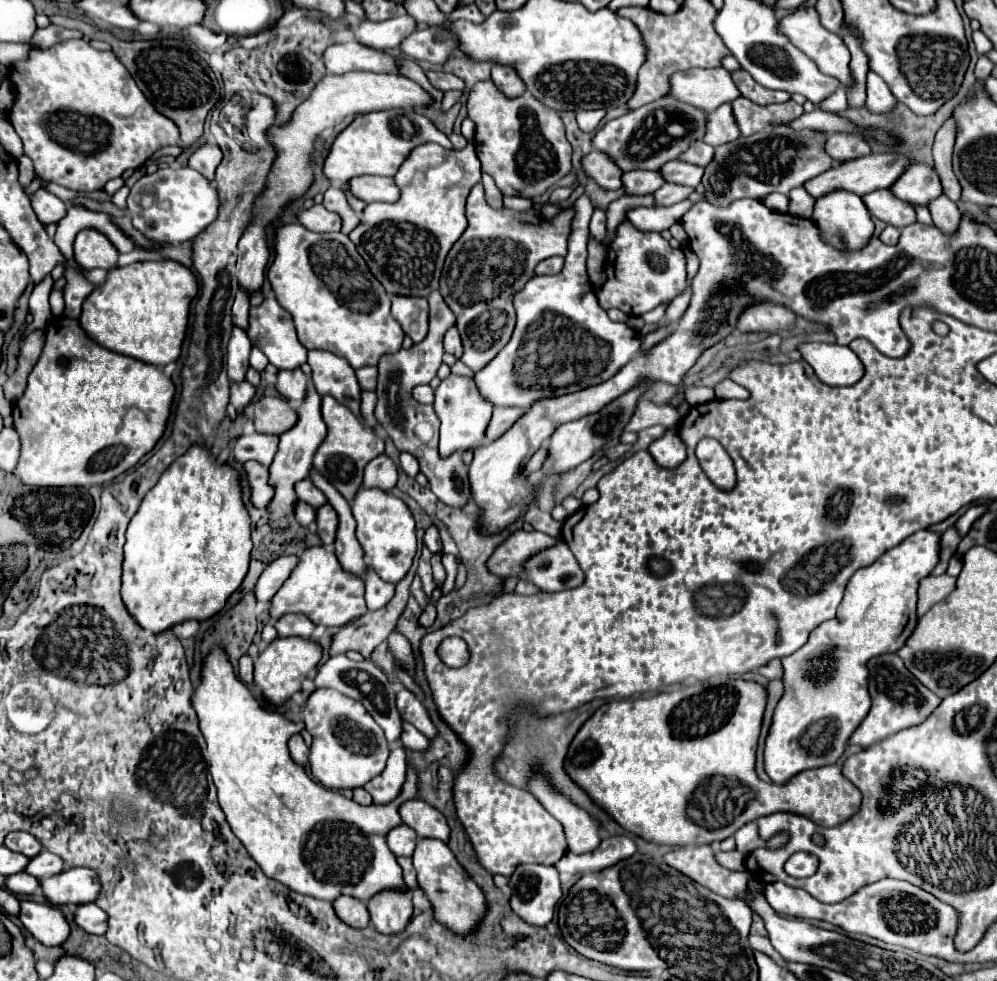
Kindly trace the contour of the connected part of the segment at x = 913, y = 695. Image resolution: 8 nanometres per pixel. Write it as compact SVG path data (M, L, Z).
M881 654L879 658L871 658L871 662L867 662L867 668L869 668L869 694L873 704L865 720L851 734L849 744L871 746L887 738L889 734L921 724L923 718L927 718L941 702L941 698L935 698L931 690L927 690L923 684L915 680L913 674L909 674L909 670L905 668L903 660L897 654Z

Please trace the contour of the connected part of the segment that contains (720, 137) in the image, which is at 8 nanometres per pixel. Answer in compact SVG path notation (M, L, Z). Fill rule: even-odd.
M723 104L717 110L707 114L707 134L705 134L705 142L711 146L719 146L719 144L727 144L733 142L735 138L739 138L739 126L735 122L731 104Z

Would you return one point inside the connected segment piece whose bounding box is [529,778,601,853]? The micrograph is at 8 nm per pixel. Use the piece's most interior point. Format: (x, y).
(581, 830)

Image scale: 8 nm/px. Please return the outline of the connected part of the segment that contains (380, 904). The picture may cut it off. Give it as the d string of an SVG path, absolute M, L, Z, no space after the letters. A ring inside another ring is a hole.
M379 892L369 900L367 908L371 924L379 930L379 934L401 934L413 914L411 892Z

